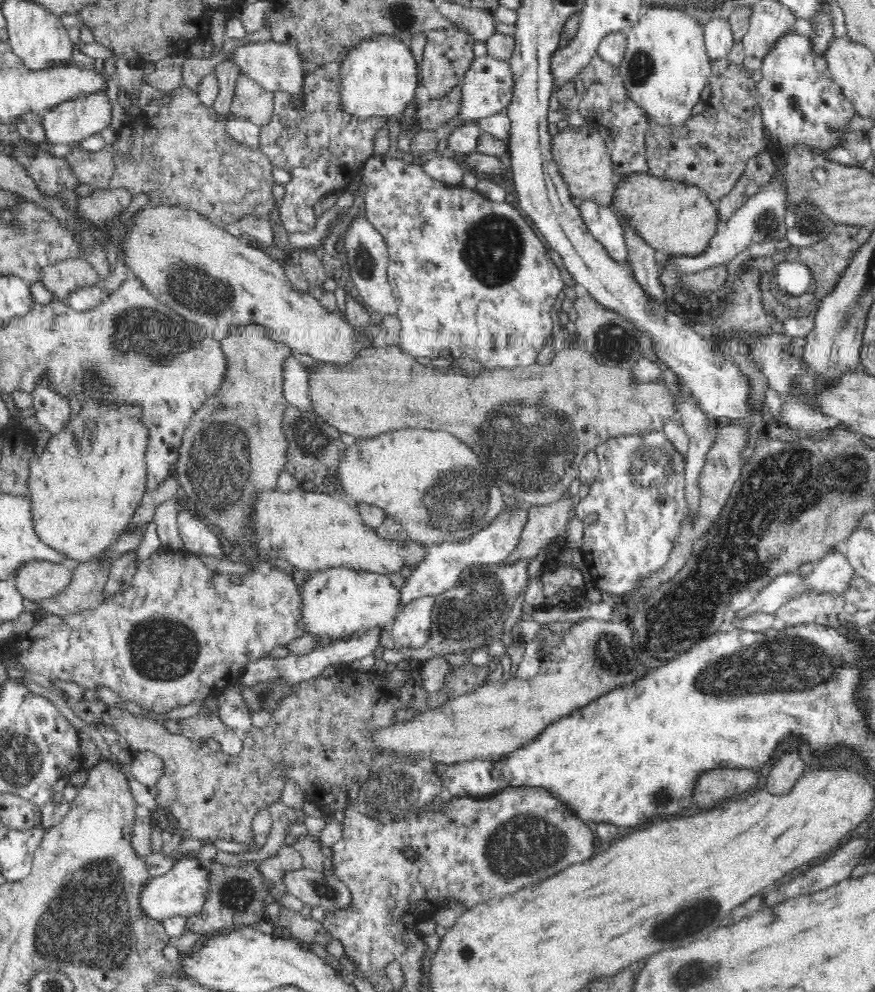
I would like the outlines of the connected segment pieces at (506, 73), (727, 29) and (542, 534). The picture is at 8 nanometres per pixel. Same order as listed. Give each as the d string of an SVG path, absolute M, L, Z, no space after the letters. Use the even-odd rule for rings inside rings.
M488 53L476 56L470 63L468 70L461 76L459 84L460 102L456 118L460 124L477 124L482 119L501 113L505 114L512 104L512 94L515 91L515 76L512 75L510 61L498 59Z
M712 17L703 26L705 47L710 60L727 56L735 43L729 20L724 17Z
M565 490L557 501L546 505L530 505L528 522L520 536L518 546L510 554L510 558L503 564L528 559L532 562L539 550L553 538L562 538L572 516L575 496Z

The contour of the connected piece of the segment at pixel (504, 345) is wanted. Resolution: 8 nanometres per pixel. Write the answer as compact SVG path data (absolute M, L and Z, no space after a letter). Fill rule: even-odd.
M396 154L382 158L372 156L360 173L367 182L366 191L362 193L365 218L384 237L389 254L387 279L396 298L397 315L401 320L400 339L396 346L398 350L413 358L426 357L429 359L441 357L452 359L452 356L458 356L464 350L470 359L480 362L486 370L495 370L499 367L510 369L535 364L546 338L550 338L550 334L557 331L552 306L565 285L560 269L548 256L546 246L542 244L542 240L536 236L532 226L518 213L518 210L504 201L498 203L489 200L476 189L468 189L461 185L448 186L442 182L436 183L424 172L420 164L410 162L405 156Z

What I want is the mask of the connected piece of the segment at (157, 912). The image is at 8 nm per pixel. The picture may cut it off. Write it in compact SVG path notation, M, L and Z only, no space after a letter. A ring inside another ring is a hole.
M188 856L180 858L168 874L152 876L141 889L138 903L141 912L149 922L164 922L173 917L182 917L187 920L197 915L204 906L206 891L208 890L208 872L199 860L190 860Z

